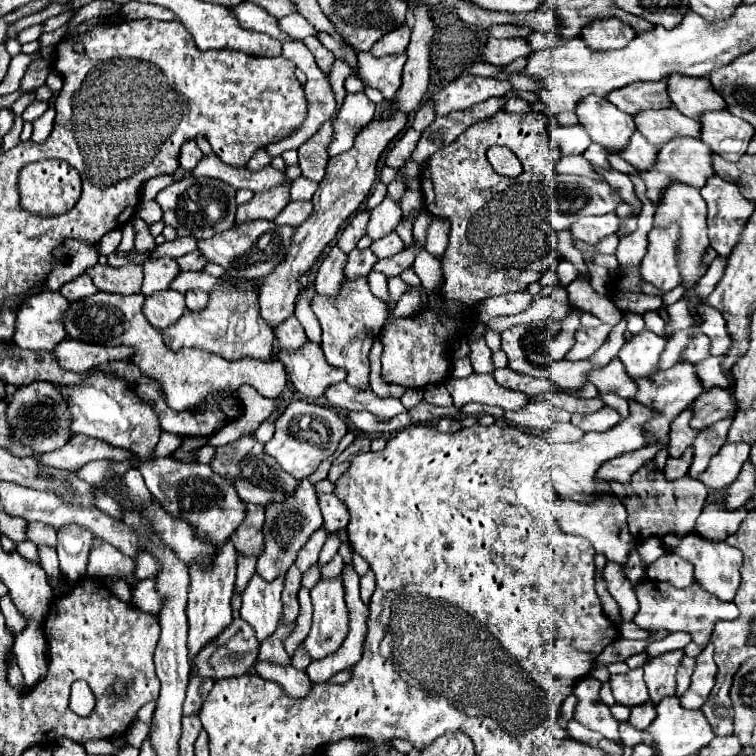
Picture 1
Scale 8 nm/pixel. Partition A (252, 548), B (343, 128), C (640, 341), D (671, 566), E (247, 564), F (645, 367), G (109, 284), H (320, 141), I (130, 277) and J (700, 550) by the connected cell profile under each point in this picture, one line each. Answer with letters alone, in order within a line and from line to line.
A
B
C F
D
E
G I
H
J

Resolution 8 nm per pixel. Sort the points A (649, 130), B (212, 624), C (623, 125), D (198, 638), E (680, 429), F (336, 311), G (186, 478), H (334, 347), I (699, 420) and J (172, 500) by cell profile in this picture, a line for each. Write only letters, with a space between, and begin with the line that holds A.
A
B D
C
E
F H
G J
I

